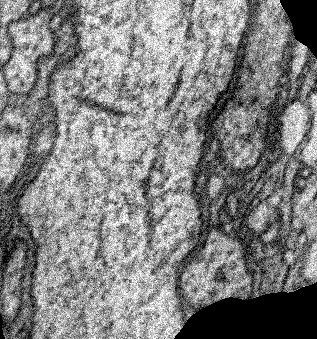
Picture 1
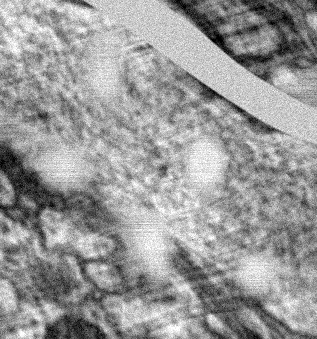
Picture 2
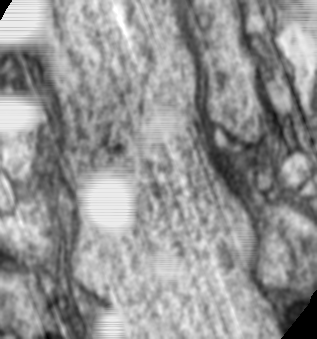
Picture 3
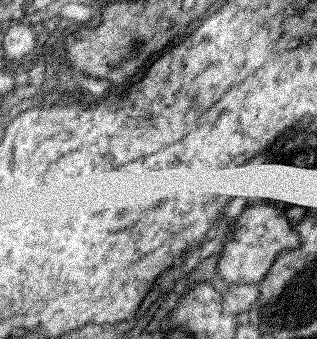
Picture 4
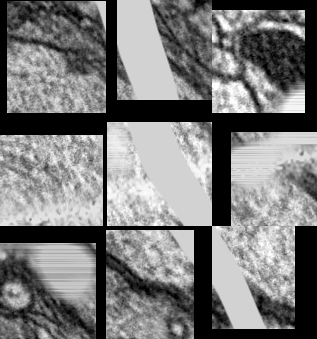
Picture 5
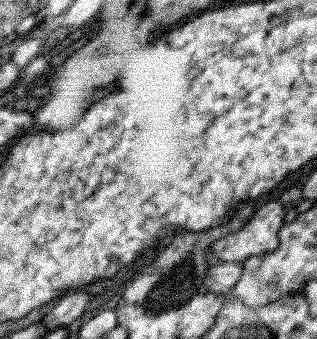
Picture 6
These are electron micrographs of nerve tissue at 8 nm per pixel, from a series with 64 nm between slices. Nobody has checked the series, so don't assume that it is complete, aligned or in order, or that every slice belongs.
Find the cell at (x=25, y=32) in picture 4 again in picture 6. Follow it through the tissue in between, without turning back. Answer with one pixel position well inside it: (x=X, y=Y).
(x=3, y=78)

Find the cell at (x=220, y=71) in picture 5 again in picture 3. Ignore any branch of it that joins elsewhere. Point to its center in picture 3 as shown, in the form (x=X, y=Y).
(x=2, y=192)

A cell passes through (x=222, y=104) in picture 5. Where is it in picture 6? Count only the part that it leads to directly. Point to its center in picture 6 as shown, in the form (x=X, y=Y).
(x=260, y=236)

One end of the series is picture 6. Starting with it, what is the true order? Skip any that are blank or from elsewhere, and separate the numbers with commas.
6, 2, 1, 3, 4, 5

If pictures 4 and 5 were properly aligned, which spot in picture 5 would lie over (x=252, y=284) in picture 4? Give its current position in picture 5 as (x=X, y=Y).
(x=236, y=76)

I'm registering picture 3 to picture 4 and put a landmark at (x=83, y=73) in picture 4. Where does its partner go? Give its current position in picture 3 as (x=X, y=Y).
(x=238, y=142)

